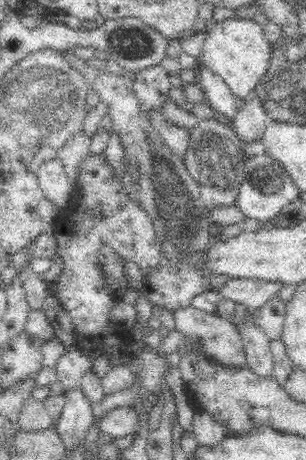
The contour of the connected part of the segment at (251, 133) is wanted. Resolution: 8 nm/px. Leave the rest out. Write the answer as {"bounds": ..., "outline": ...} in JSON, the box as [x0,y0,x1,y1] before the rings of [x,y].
{"bounds":[230,93,271,141],"outline":[[[252,93],[245,99],[245,105],[237,110],[230,124],[243,141],[261,137],[266,124],[271,121],[264,100],[259,95]]]}

